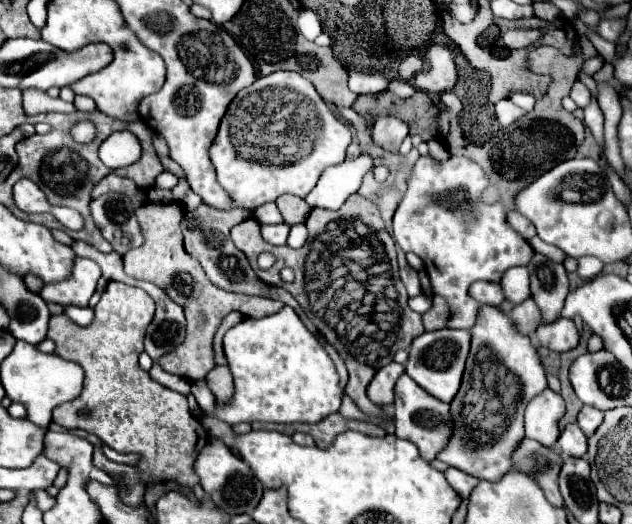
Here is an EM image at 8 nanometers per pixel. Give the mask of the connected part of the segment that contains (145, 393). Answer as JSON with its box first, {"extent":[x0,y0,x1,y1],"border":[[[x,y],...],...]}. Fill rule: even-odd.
{"extent":[47,282,209,488],"border":[[[109,282],[89,326],[77,326],[65,314],[49,318],[47,338],[55,342],[55,354],[79,362],[85,370],[83,392],[79,398],[59,404],[53,410],[53,422],[63,428],[87,430],[119,454],[139,454],[141,460],[135,468],[143,484],[175,480],[181,488],[193,488],[199,482],[191,470],[193,460],[209,442],[209,434],[191,416],[183,394],[153,382],[137,364],[153,312],[155,302],[147,292],[121,282]],[[119,370],[123,370],[123,376],[119,376]]]}

